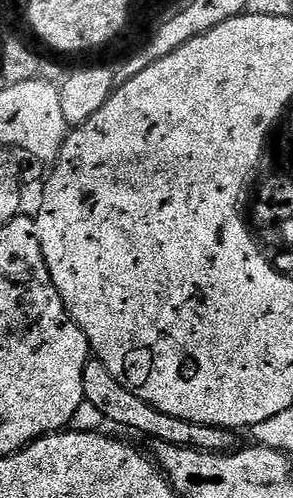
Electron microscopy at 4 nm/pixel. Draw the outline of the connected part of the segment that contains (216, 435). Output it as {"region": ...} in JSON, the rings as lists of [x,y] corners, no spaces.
{"region":[[[91,360],[83,368],[83,396],[86,403],[94,406],[103,417],[117,426],[130,426],[141,434],[146,434],[149,440],[158,442],[170,442],[180,446],[193,446],[196,450],[209,450],[212,454],[227,454],[238,449],[238,435],[232,430],[220,430],[218,426],[204,426],[203,424],[191,424],[187,420],[179,420],[175,416],[167,416],[159,412],[147,400],[139,400],[135,392],[127,392],[103,363]]]}

